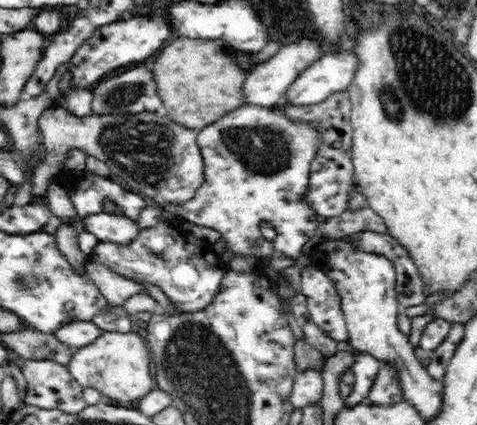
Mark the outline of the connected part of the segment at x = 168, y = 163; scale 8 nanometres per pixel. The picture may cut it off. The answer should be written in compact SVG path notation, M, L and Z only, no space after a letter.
M51 106L45 109L38 118L38 128L41 132L41 140L45 147L46 156L43 163L38 164L30 178L32 188L30 188L30 204L46 205L46 188L53 176L61 173L62 166L66 162L68 150L77 146L83 150L87 156L94 156L102 160L109 167L111 176L119 176L128 190L140 195L148 196L148 201L154 205L160 204L161 207L180 206L191 200L198 187L205 179L205 164L203 156L197 143L198 130L188 130L180 124L174 124L162 112L141 112L138 114L125 115L88 115L79 117L70 115L60 106Z

